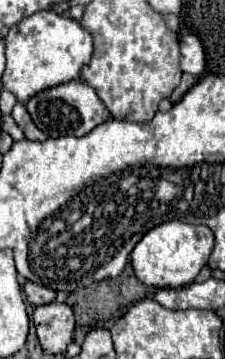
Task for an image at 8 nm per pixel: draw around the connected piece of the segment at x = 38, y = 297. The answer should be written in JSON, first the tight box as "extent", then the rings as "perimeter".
{"extent":[22,281,56,305],"perimeter":[[[24,281],[22,283],[22,289],[26,293],[28,303],[32,303],[32,305],[46,305],[46,303],[52,303],[54,297],[56,297],[56,293],[52,289],[42,287],[42,285],[36,285],[32,281]]]}

